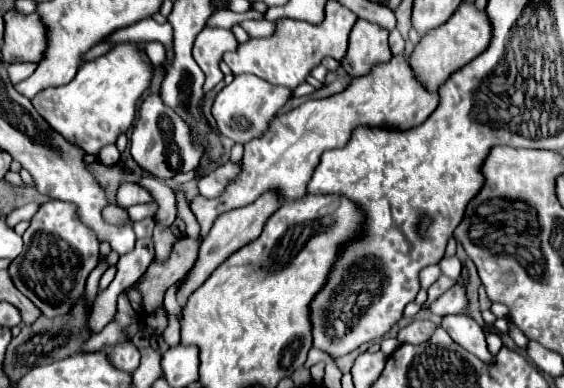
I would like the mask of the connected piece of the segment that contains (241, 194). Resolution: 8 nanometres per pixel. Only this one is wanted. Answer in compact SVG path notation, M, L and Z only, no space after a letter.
M399 55L393 57L389 63L373 67L369 75L353 79L353 83L345 91L327 99L309 99L291 113L279 115L271 121L269 131L261 139L253 139L245 145L243 167L219 197L193 197L191 211L201 225L201 241L209 233L213 221L223 211L249 205L267 191L275 193L281 201L297 201L305 197L305 187L313 175L313 169L319 163L319 157L329 149L345 147L353 129L361 125L383 125L389 129L399 127L401 131L405 131L421 125L437 107L437 103L437 93L425 91L415 79L409 63L403 59L403 55Z

